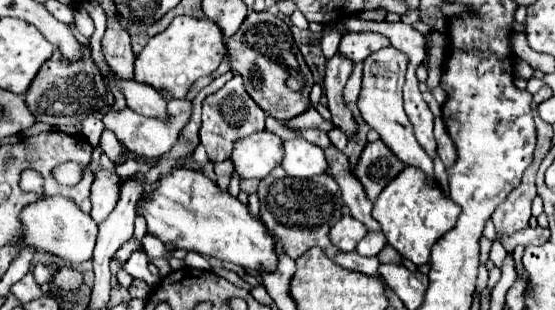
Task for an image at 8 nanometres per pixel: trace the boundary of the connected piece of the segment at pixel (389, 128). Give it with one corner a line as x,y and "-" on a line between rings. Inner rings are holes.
391,46
369,54
369,58
363,60
363,86
357,98
357,108
363,120
379,134
381,142
385,142
385,146
389,146
389,150
403,164
419,166
419,170
423,170
427,176
433,176
433,160
429,158
429,154
425,154
425,150
421,150
421,144
413,134
413,126
403,110
401,88
405,80
405,70
407,70
407,56

